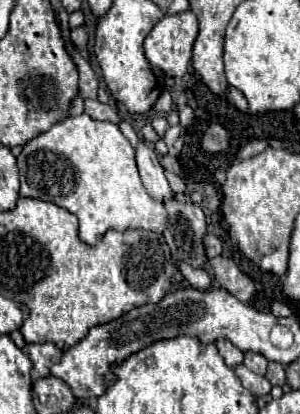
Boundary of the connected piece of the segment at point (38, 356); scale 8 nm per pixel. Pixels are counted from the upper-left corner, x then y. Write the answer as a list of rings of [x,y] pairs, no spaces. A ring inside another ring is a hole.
[[[47,343],[45,345],[25,345],[23,353],[33,363],[33,369],[31,369],[33,379],[41,379],[49,375],[49,367],[61,359],[61,351],[53,343],[49,345],[49,349],[47,349]]]

